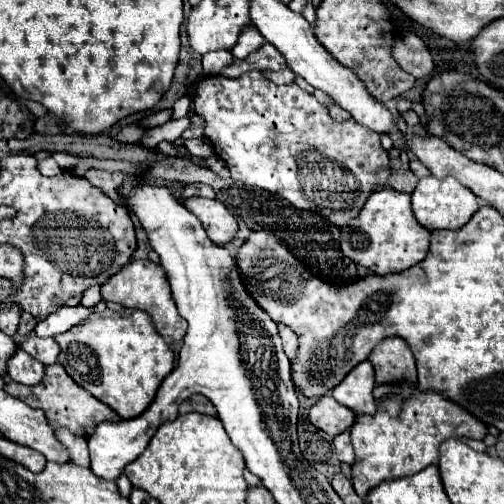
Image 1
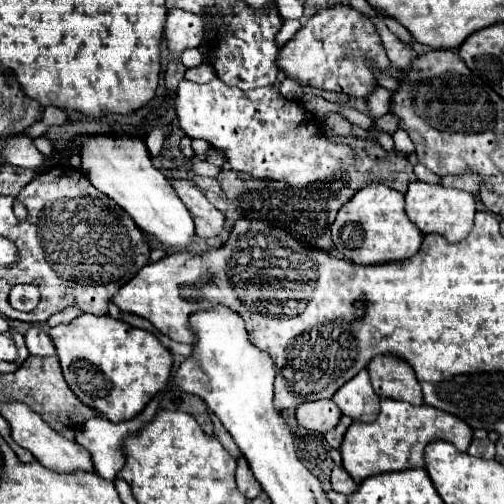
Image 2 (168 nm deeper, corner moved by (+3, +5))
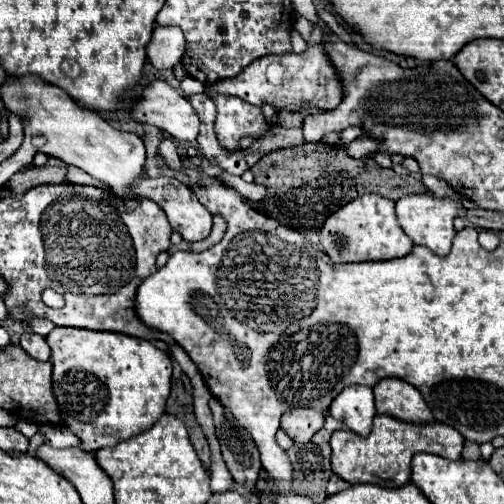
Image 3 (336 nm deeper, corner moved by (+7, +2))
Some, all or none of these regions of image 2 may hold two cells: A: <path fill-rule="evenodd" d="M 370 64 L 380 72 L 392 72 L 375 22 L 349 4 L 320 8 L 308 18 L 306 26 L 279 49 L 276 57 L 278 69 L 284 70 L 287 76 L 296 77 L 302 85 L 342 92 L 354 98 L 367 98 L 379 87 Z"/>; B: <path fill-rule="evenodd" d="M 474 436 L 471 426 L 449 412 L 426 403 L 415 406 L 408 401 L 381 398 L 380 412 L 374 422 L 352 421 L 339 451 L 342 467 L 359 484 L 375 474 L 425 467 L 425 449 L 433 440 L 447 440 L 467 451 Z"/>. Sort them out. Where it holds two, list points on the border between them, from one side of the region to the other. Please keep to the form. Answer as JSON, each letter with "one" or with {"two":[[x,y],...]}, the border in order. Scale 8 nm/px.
{"A":"one","B":"one"}

